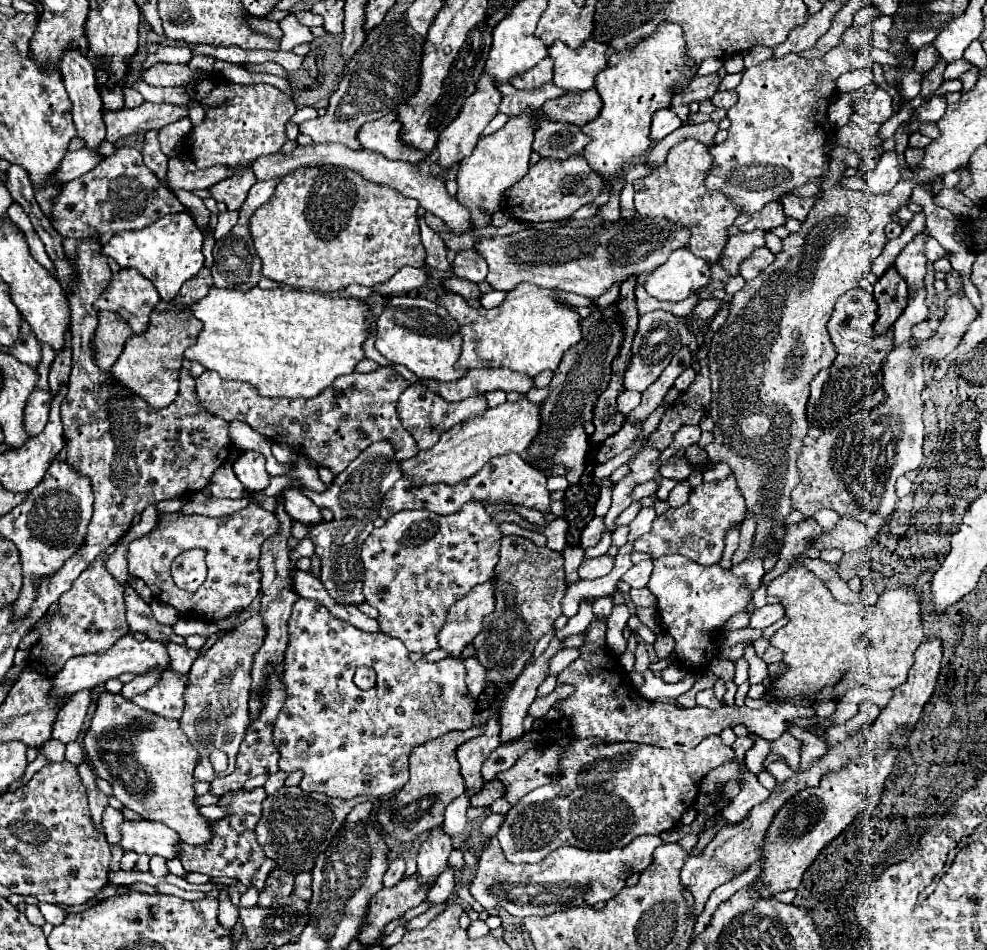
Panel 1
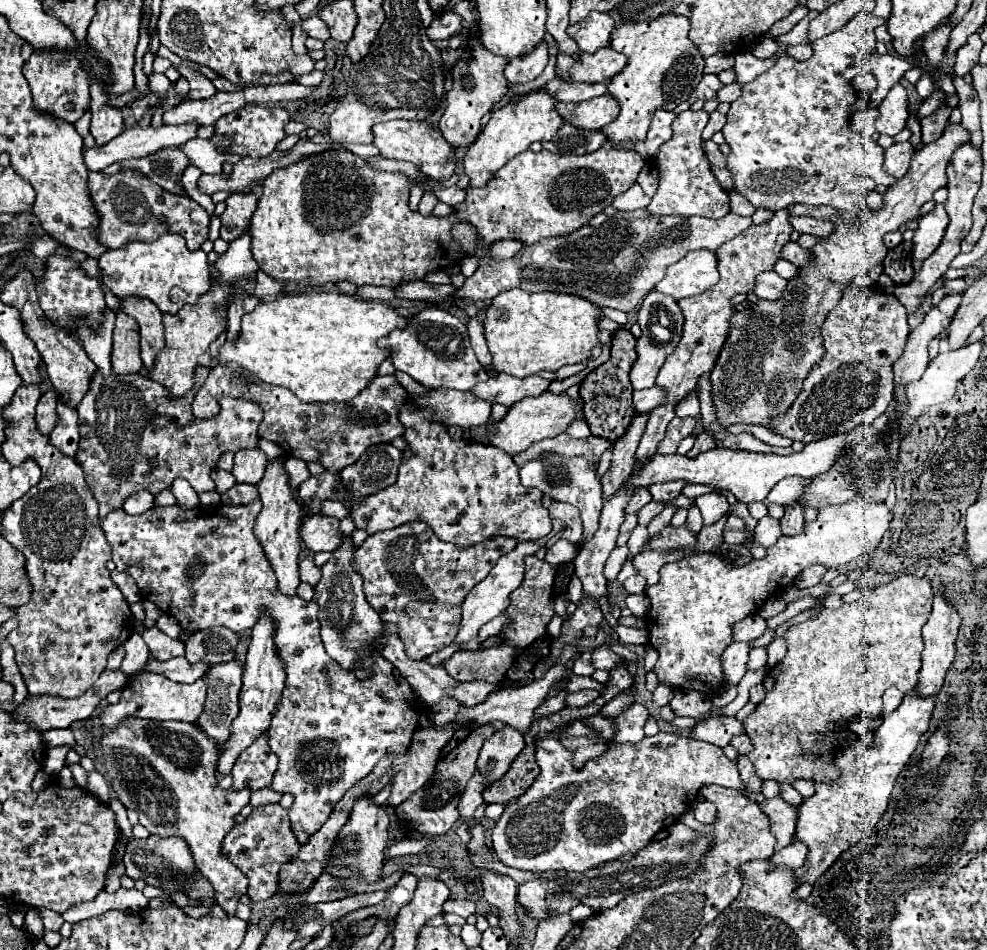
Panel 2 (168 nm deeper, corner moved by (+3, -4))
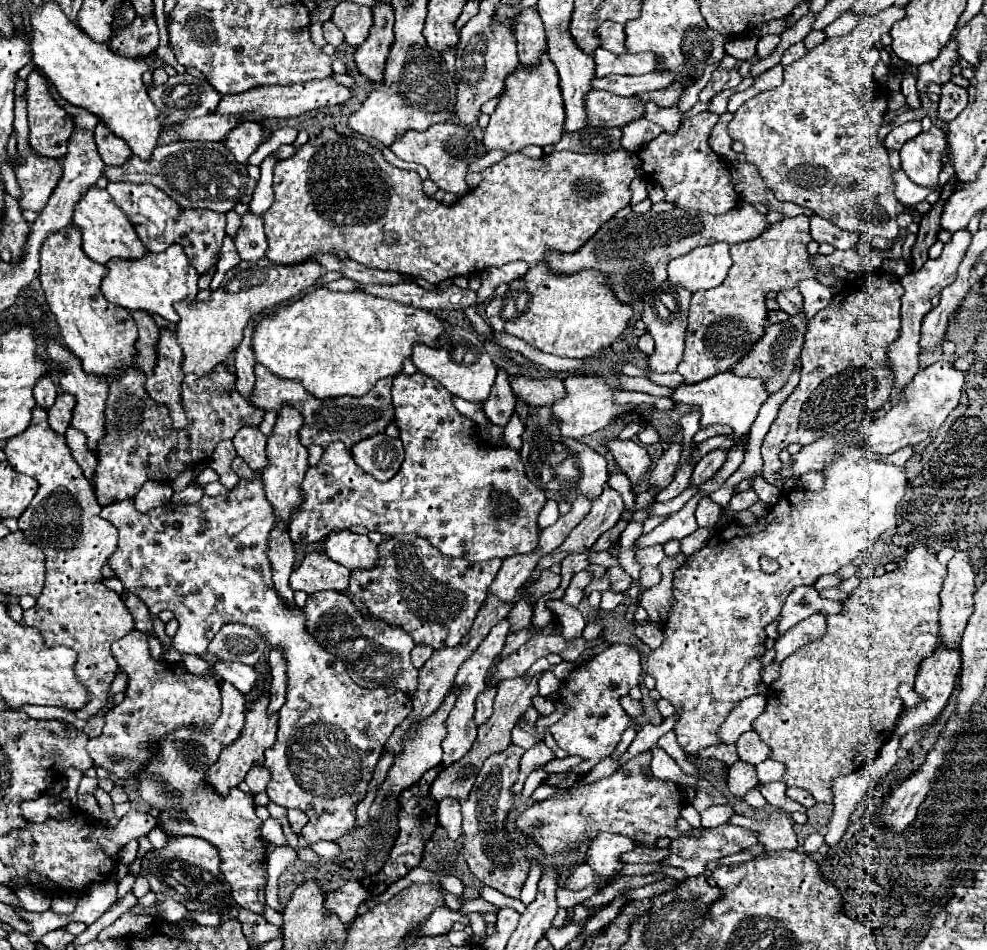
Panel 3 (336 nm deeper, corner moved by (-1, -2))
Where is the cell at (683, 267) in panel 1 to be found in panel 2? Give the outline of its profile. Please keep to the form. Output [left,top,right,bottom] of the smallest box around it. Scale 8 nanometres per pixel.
[655,250,719,300]

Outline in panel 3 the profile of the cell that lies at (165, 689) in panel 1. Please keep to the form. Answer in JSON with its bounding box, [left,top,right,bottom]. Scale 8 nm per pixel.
[87,630,221,778]

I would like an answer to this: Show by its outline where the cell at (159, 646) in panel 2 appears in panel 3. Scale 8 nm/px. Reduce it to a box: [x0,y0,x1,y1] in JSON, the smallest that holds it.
[181,654,213,676]

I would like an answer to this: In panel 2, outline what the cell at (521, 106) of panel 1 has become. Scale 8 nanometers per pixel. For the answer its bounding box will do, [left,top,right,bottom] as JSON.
[543,78,611,102]

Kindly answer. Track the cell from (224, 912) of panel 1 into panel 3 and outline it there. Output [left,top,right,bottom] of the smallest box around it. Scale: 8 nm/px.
[135,682,265,914]

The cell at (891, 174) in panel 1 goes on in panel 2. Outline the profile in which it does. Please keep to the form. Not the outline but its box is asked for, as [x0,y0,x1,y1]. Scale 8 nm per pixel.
[885,142,917,178]

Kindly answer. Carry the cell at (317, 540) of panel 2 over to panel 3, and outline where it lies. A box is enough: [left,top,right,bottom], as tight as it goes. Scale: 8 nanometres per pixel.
[323,530,377,570]

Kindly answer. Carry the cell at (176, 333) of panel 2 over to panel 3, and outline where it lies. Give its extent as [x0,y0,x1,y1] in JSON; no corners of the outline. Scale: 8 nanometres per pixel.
[175,258,323,376]

